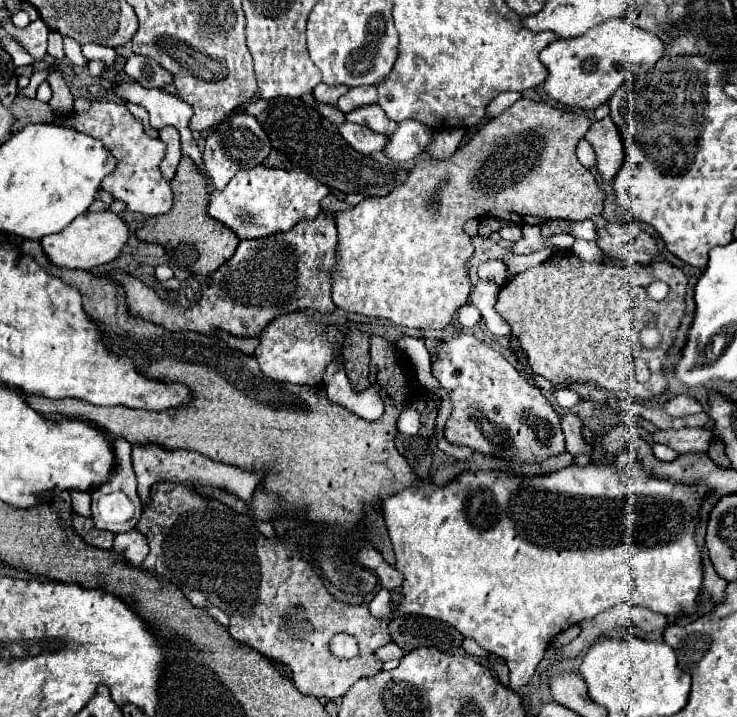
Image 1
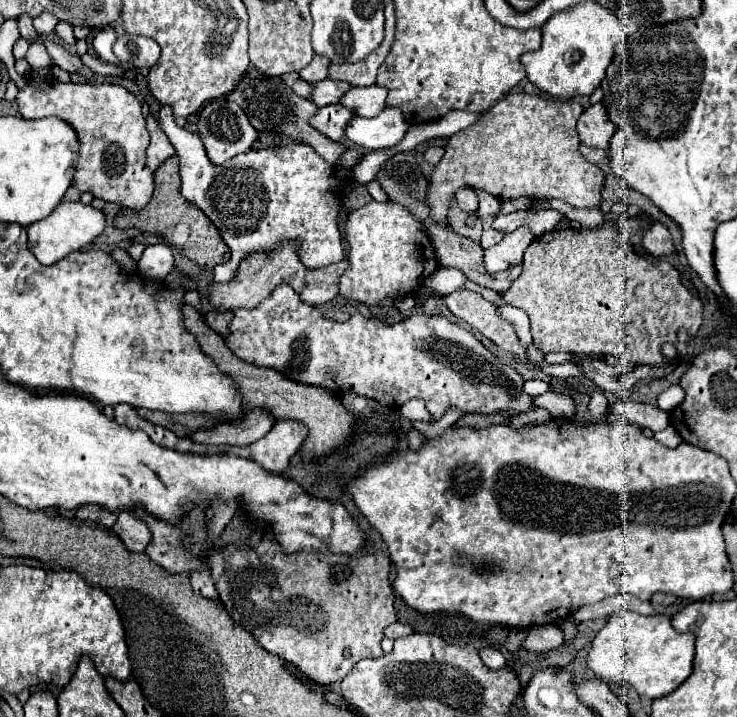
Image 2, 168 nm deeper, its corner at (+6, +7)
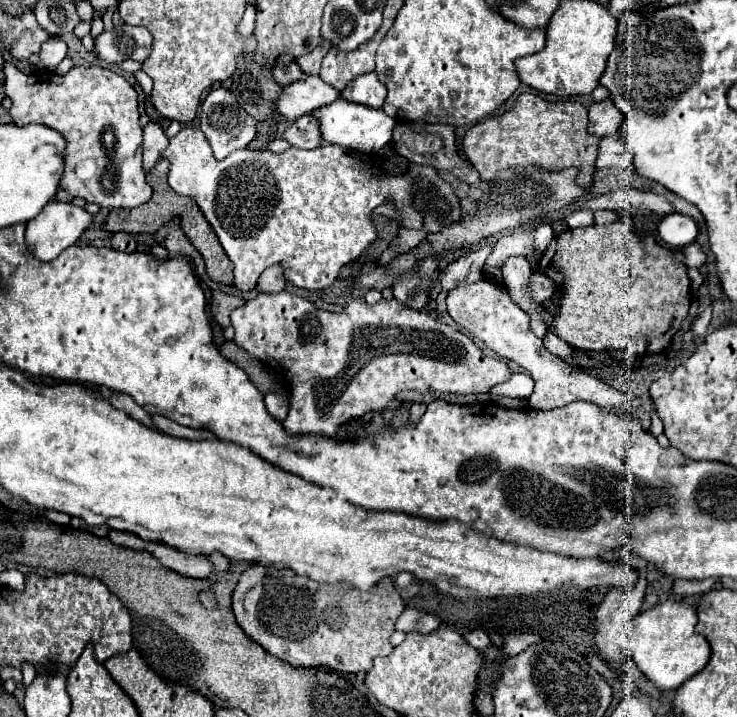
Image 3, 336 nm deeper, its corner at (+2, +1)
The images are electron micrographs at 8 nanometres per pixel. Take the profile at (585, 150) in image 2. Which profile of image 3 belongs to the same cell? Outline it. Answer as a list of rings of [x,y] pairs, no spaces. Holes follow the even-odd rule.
[[[619,134],[601,138],[599,152],[597,152],[597,168],[623,168],[623,170],[635,174],[633,156],[629,156],[629,150],[621,142]]]

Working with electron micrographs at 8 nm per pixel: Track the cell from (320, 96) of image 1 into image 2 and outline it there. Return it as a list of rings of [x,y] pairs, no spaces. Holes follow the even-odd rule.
[[[315,54],[313,60],[309,62],[309,66],[305,66],[305,70],[299,72],[299,76],[303,80],[307,80],[309,84],[315,84],[315,82],[327,78],[327,66],[329,66],[329,60],[321,58],[319,54]]]

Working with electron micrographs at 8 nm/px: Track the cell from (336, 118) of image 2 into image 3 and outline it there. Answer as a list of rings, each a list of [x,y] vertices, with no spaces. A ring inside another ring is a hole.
[[[305,114],[301,118],[297,118],[291,128],[285,130],[285,140],[295,146],[295,148],[303,148],[303,150],[311,150],[311,148],[319,148],[321,146],[321,124],[313,114]]]

